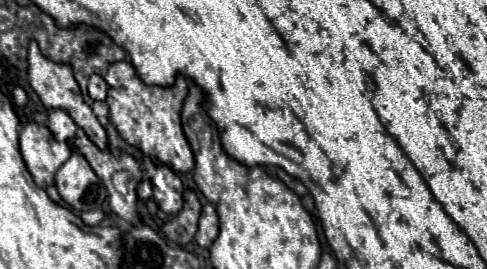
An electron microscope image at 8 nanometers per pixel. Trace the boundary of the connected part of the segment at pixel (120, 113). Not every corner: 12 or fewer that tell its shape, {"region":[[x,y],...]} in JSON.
{"region":[[130,62],[108,68],[110,122],[130,146],[190,172],[180,124],[188,82],[148,86]]}

